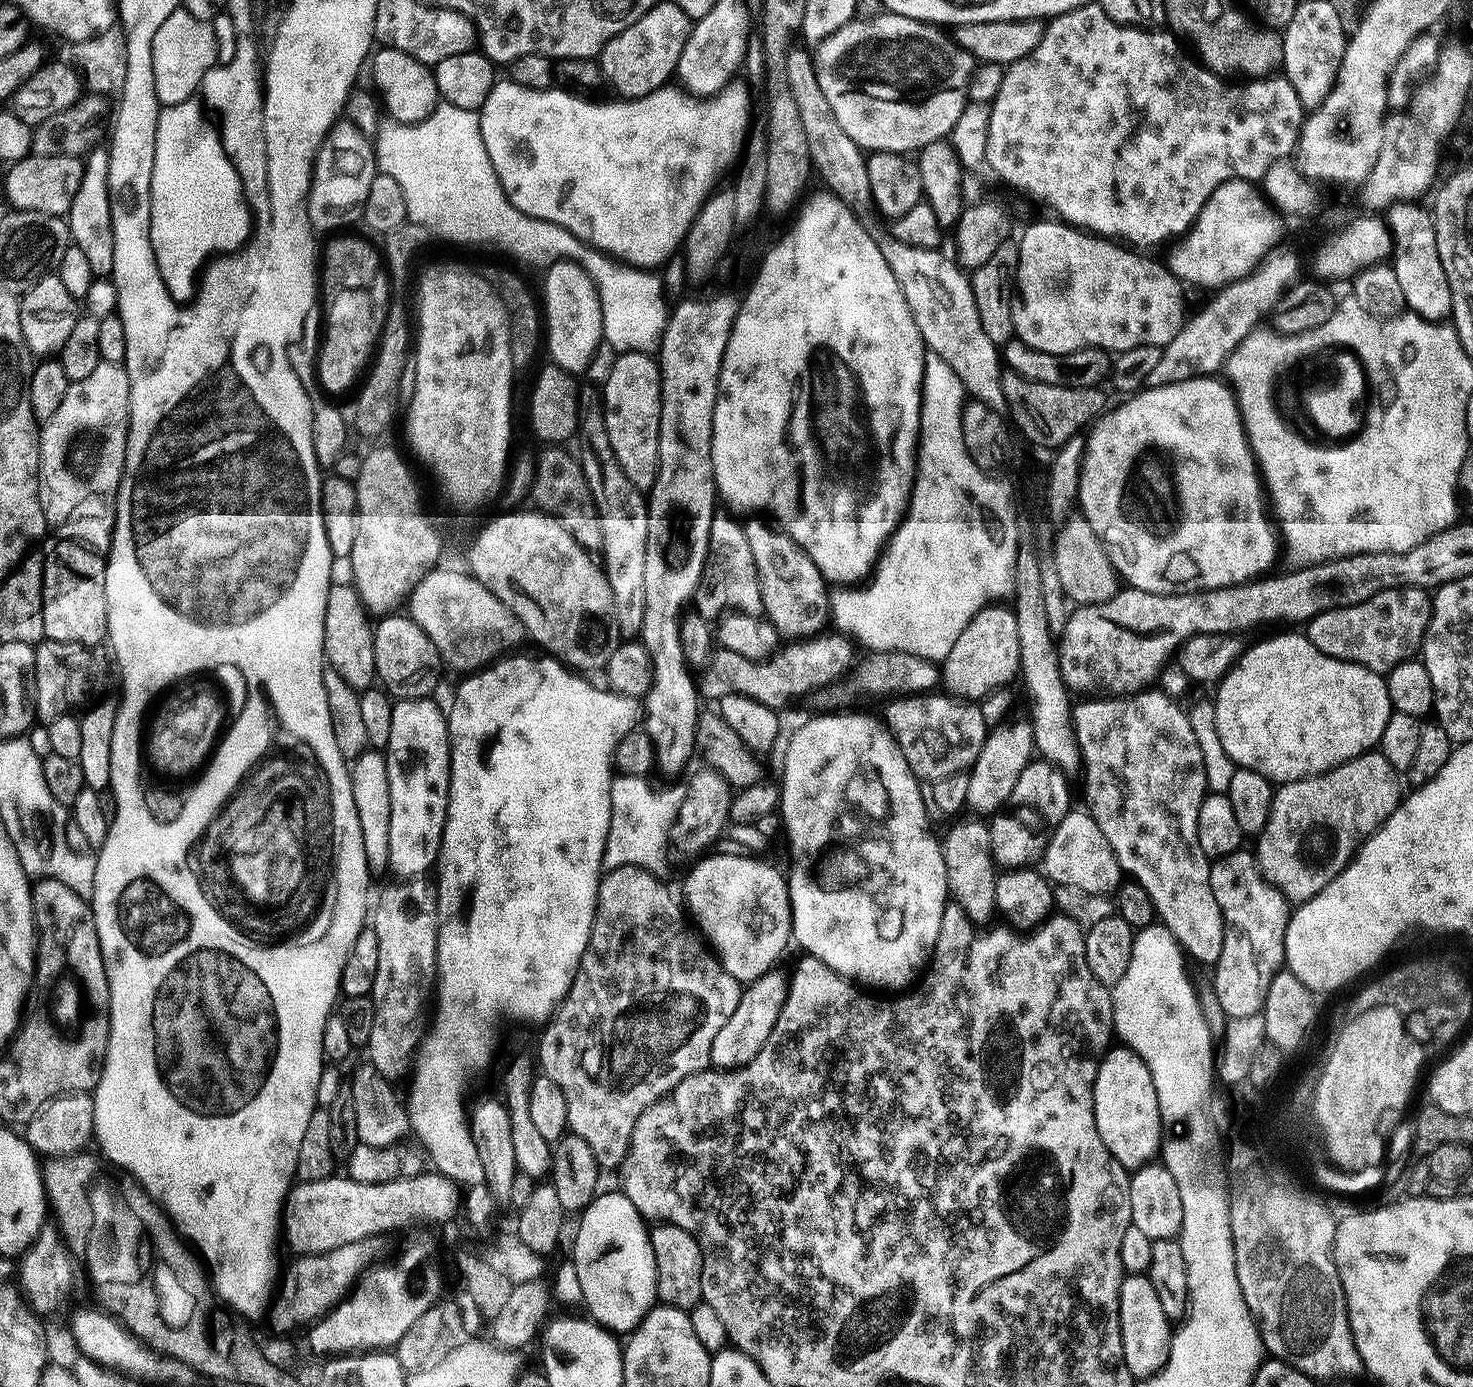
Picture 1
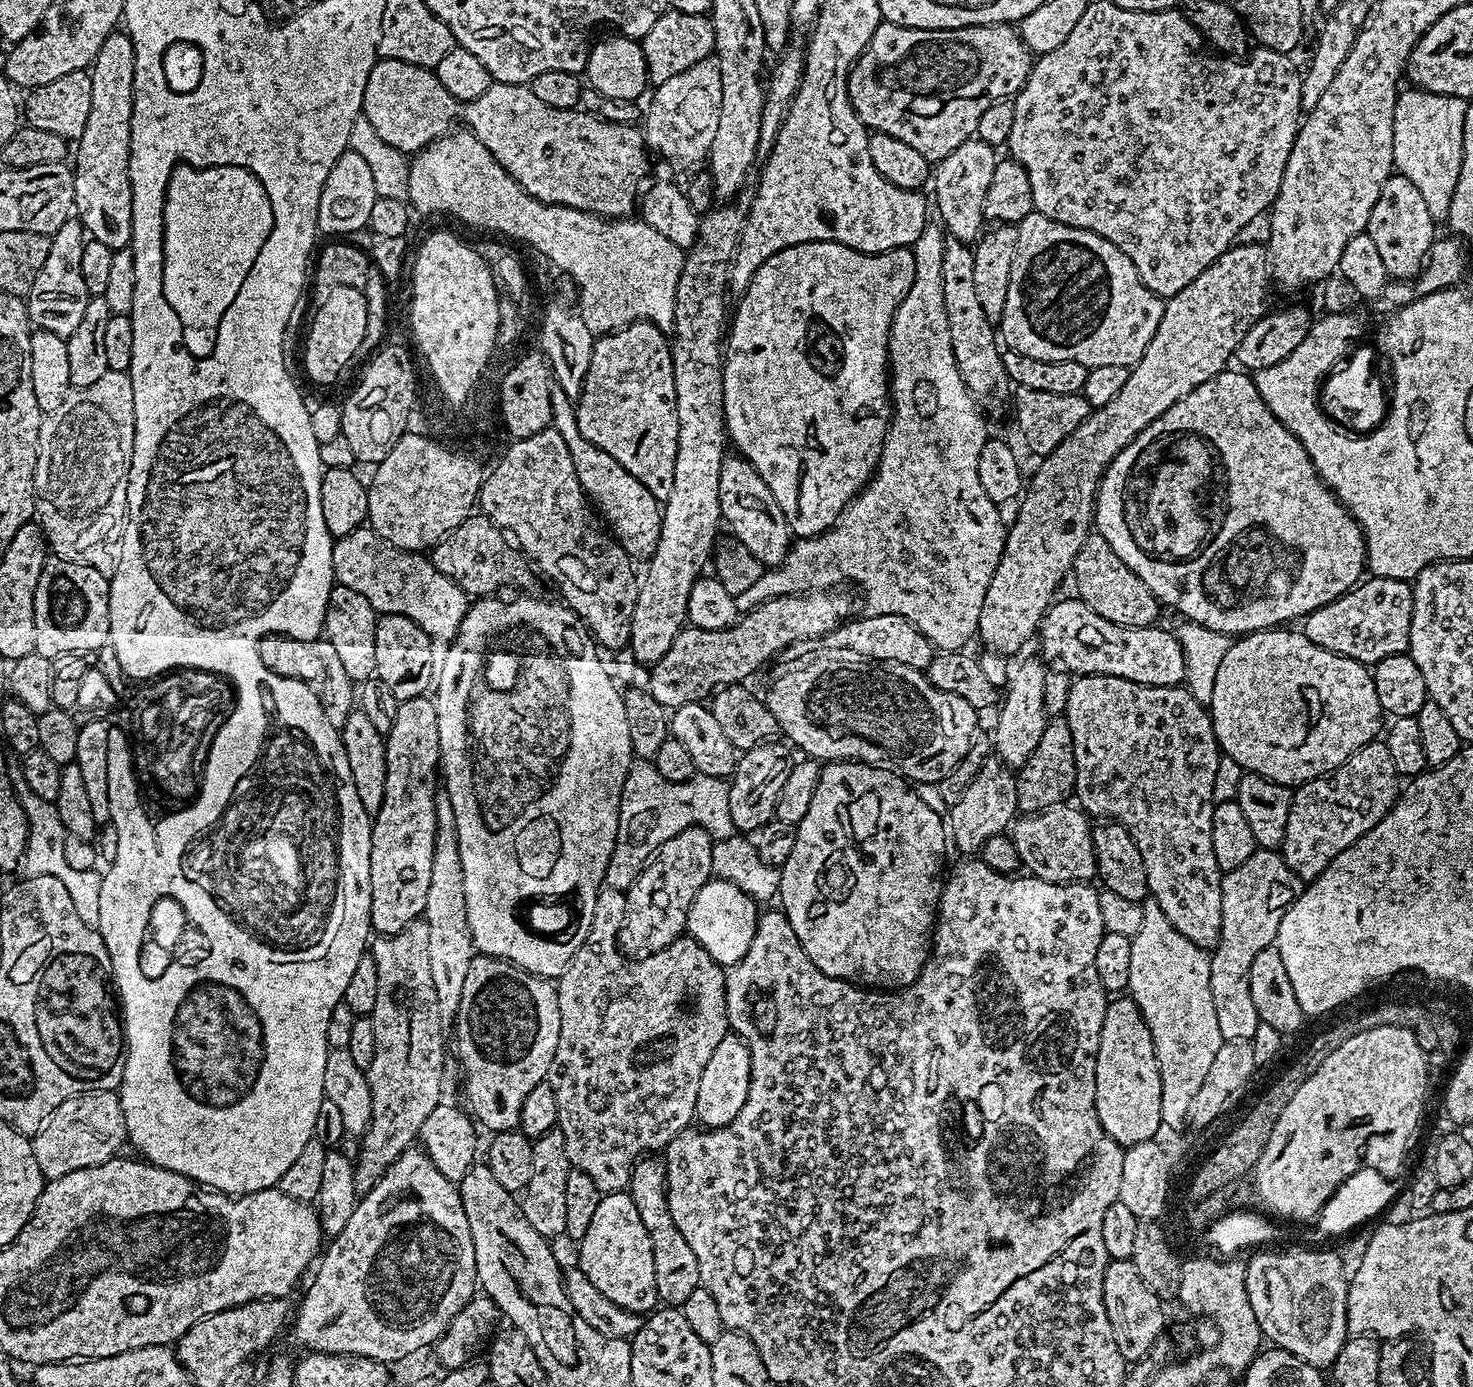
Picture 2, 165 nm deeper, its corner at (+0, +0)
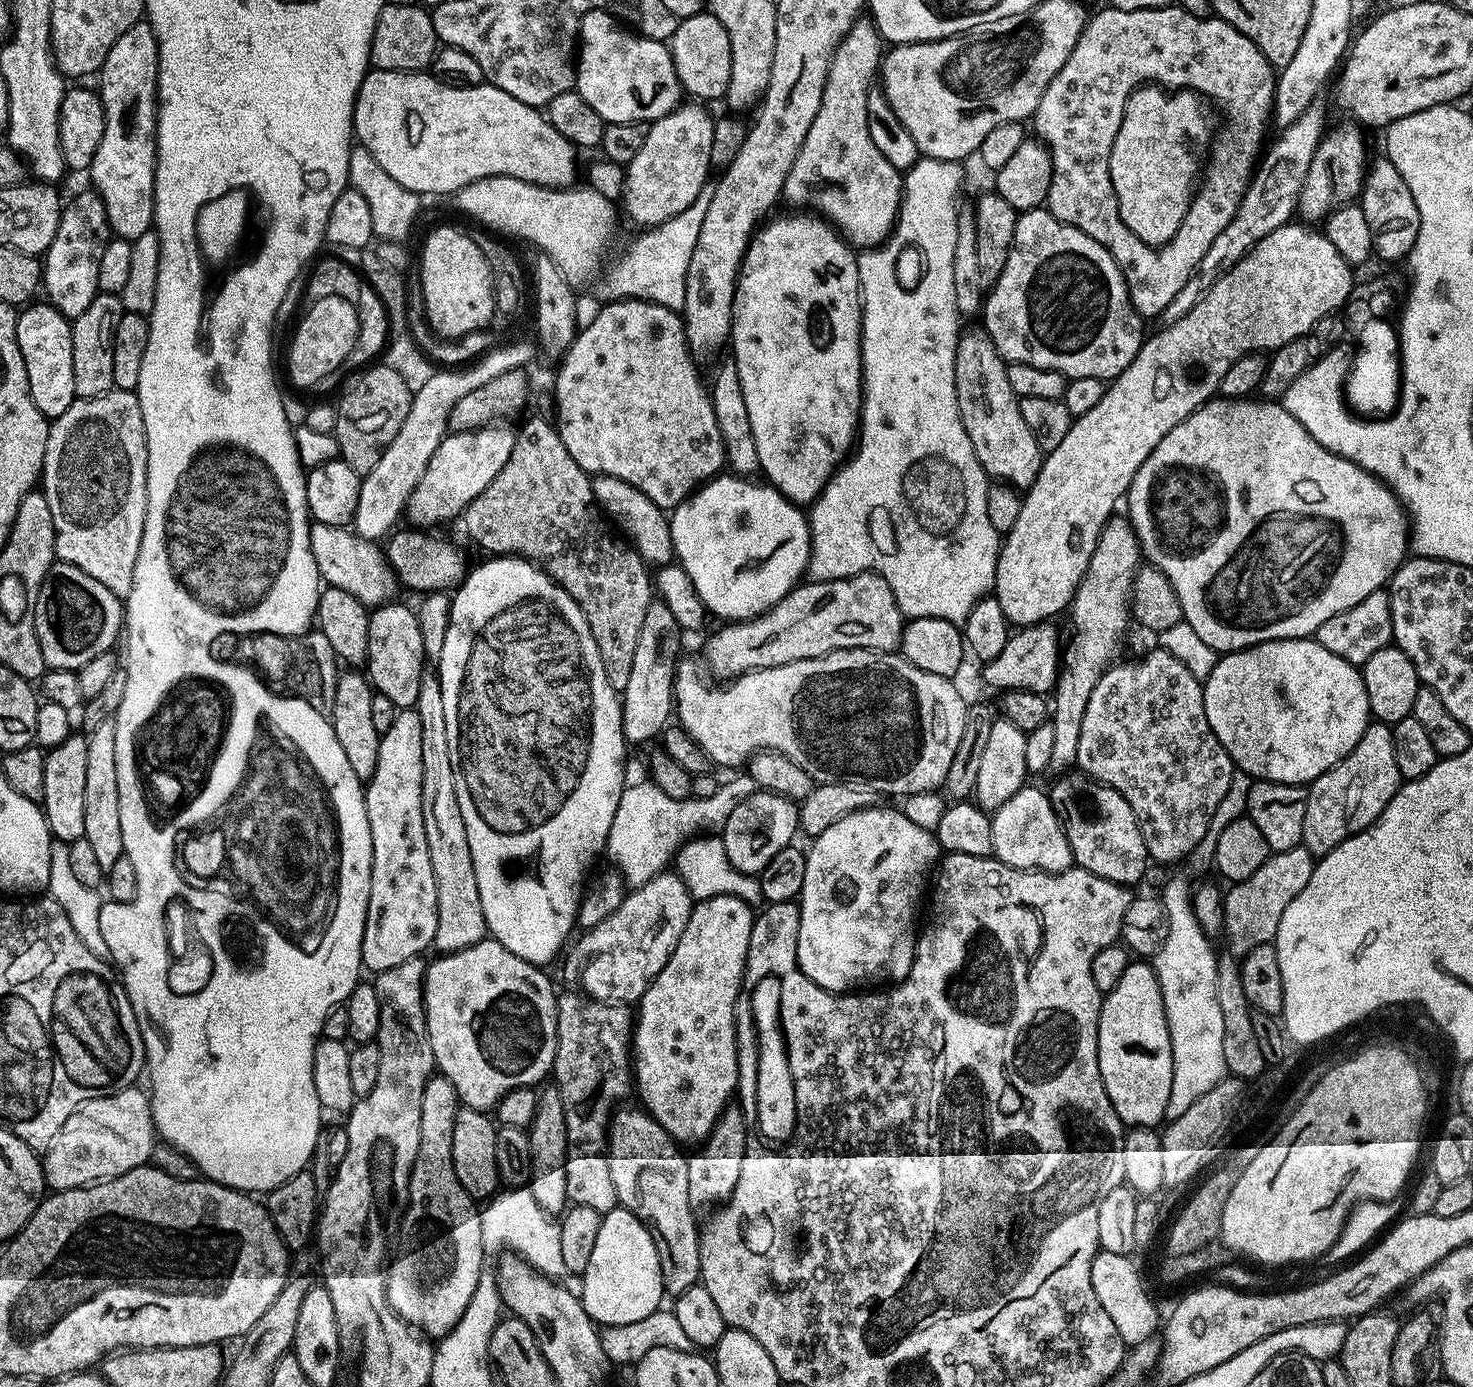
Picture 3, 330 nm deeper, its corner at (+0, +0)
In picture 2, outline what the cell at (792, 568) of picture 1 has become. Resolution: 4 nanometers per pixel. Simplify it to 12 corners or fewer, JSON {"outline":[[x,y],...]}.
{"outline":[[725,455],[720,519],[762,566],[789,559],[792,527],[762,474]]}

